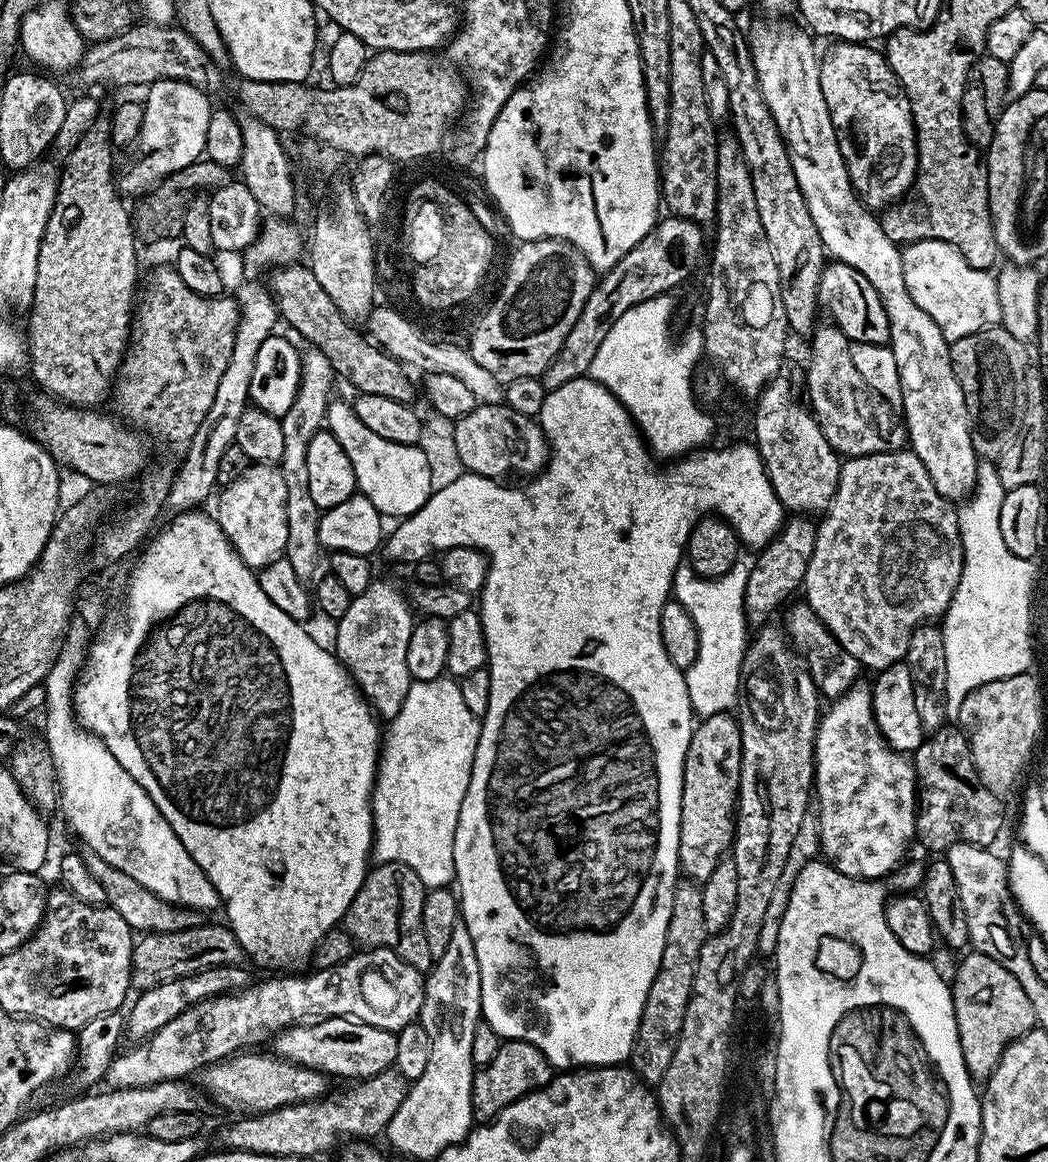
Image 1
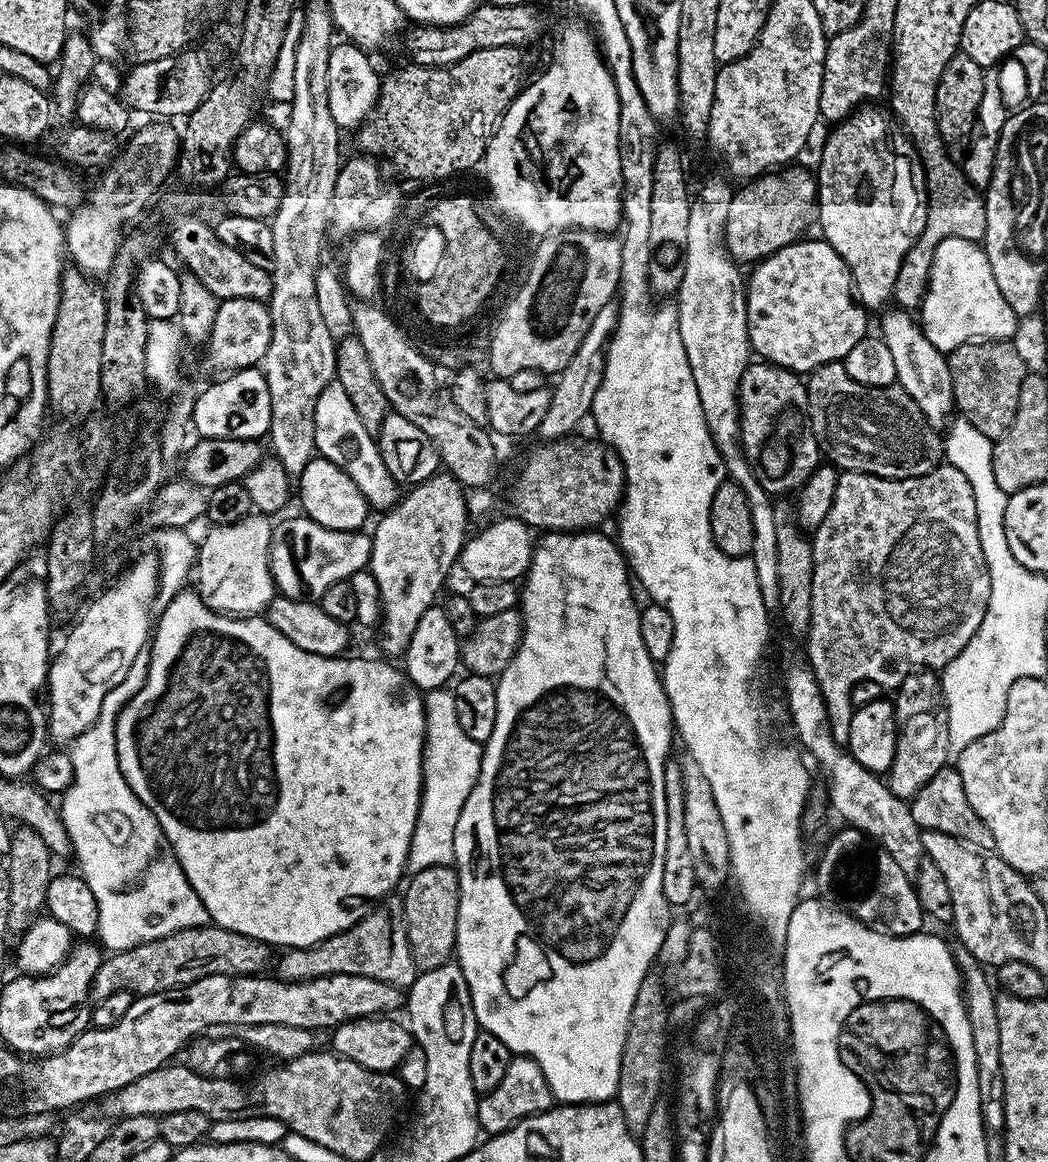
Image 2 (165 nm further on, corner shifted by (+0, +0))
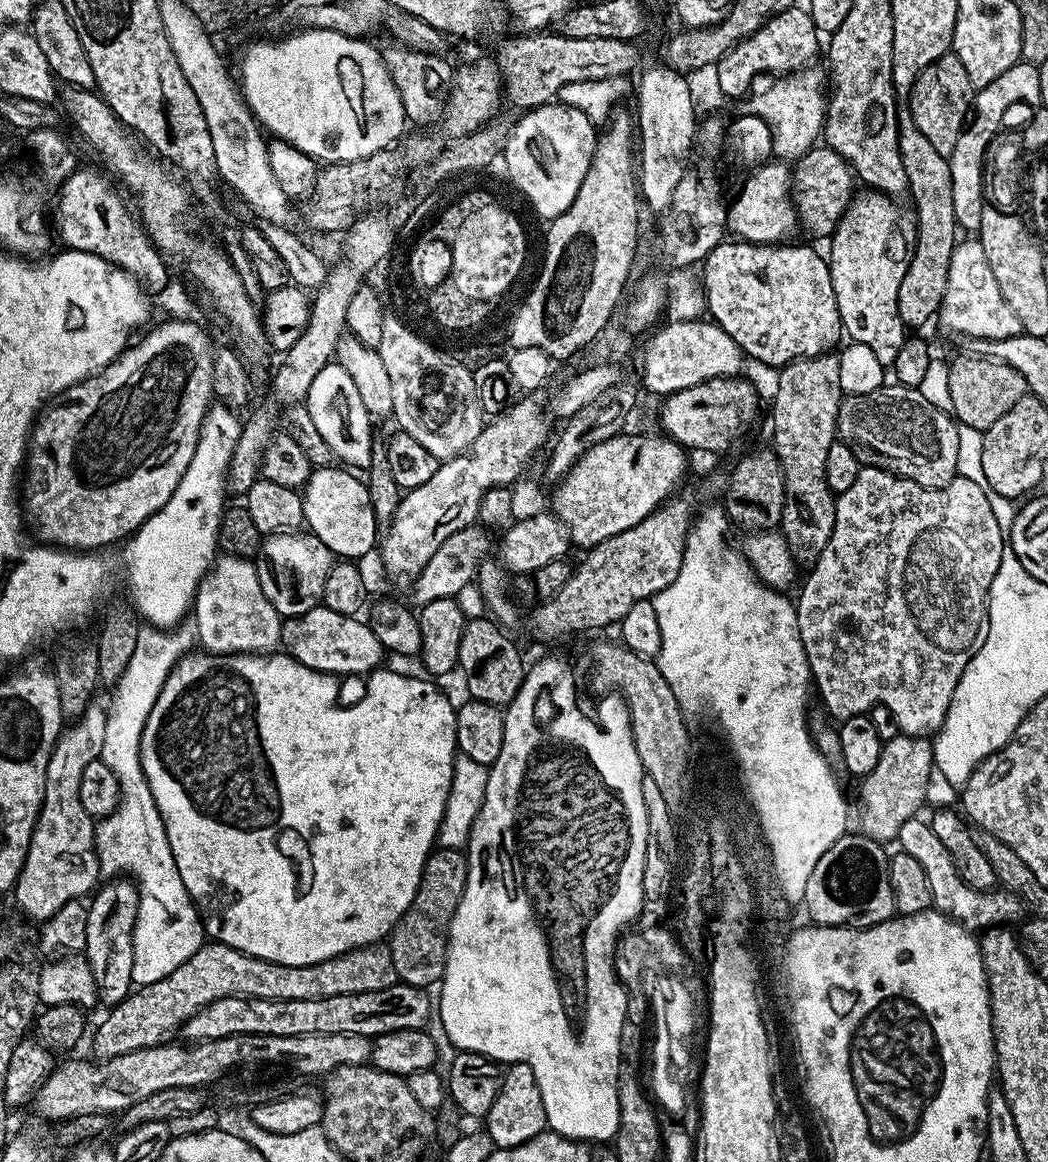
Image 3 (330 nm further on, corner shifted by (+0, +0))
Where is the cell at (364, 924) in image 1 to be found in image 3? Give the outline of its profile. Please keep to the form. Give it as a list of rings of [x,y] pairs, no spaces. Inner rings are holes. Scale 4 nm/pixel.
[[[219,942],[205,943],[174,974],[153,984],[137,987],[96,1028],[91,1055],[97,1061],[118,1058],[143,1048],[154,1048],[171,1041],[176,1031],[206,1008],[231,996],[249,996],[263,1000],[294,998],[334,998],[338,994],[370,994],[398,983],[391,950],[383,943],[351,948],[341,956],[310,966],[286,966],[254,958]]]

